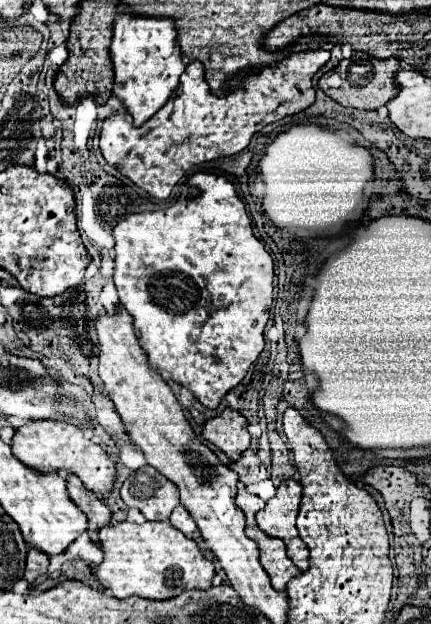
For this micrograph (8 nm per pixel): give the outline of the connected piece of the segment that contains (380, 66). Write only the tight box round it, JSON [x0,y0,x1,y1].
[319,52,401,110]

